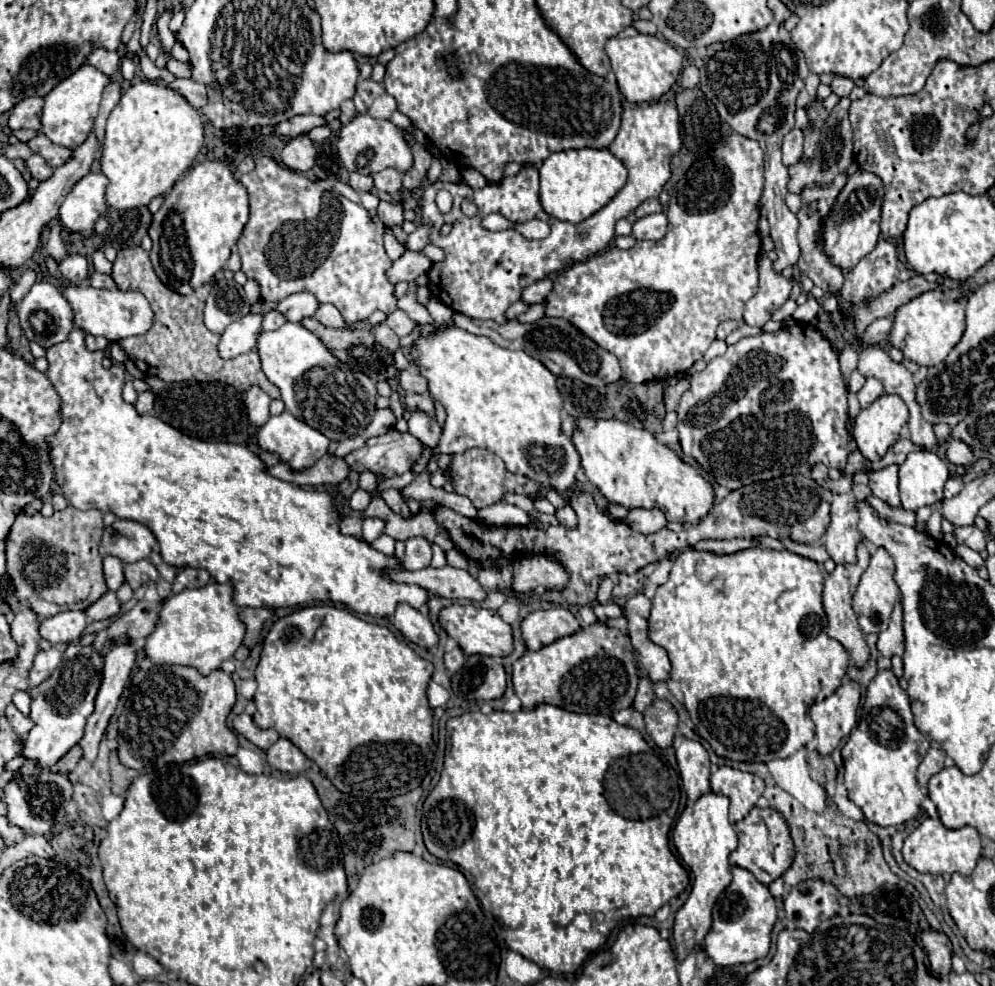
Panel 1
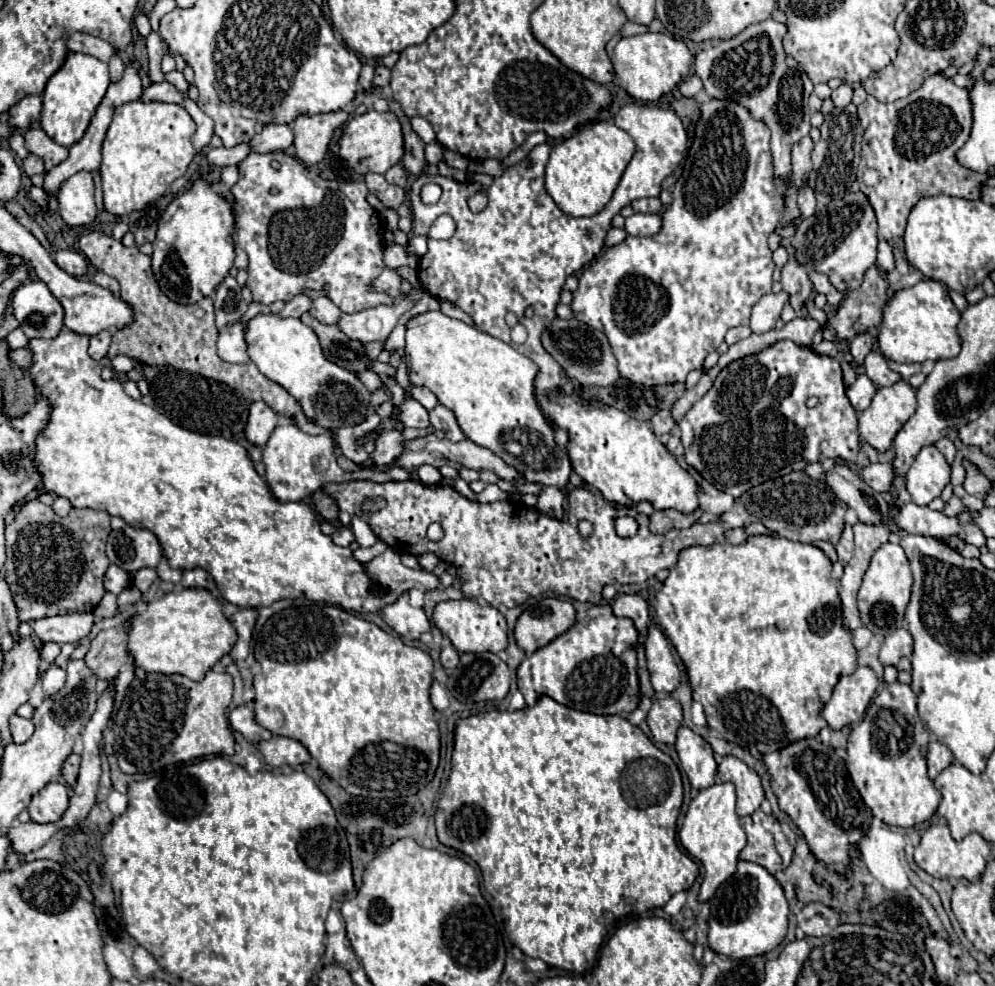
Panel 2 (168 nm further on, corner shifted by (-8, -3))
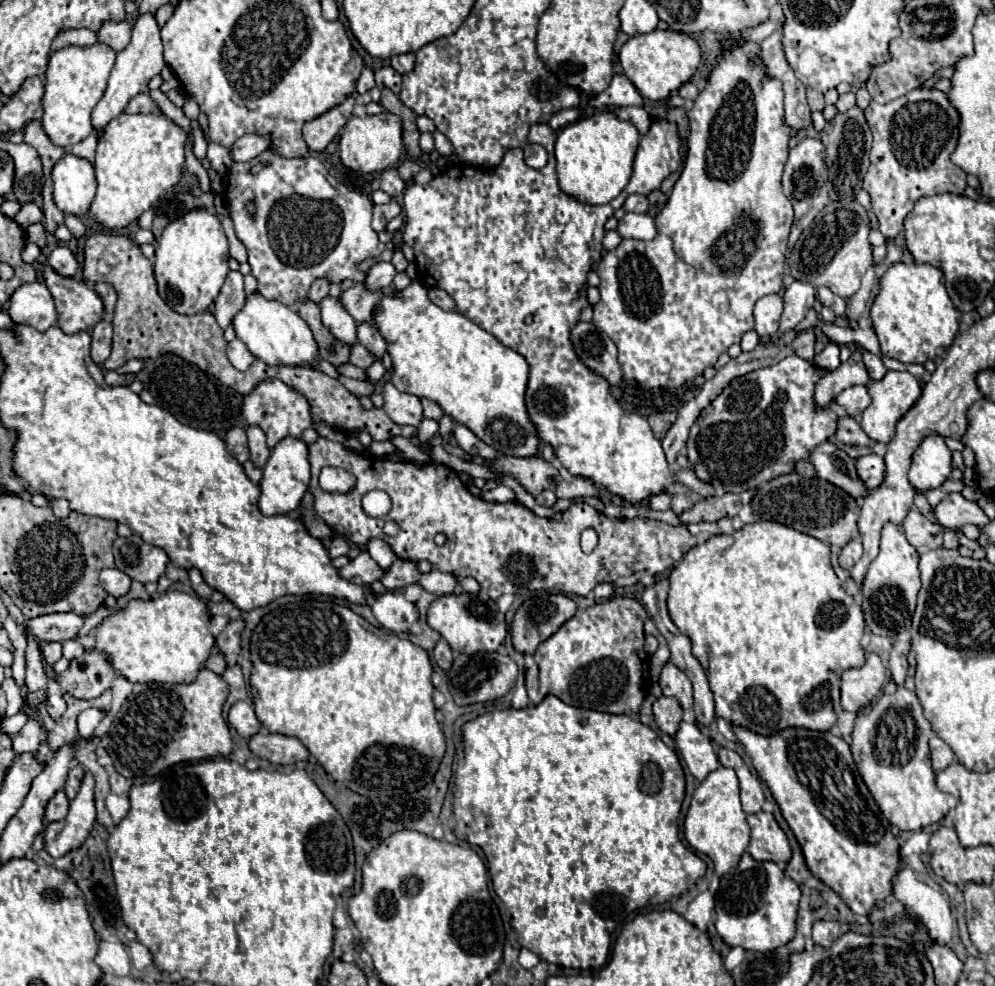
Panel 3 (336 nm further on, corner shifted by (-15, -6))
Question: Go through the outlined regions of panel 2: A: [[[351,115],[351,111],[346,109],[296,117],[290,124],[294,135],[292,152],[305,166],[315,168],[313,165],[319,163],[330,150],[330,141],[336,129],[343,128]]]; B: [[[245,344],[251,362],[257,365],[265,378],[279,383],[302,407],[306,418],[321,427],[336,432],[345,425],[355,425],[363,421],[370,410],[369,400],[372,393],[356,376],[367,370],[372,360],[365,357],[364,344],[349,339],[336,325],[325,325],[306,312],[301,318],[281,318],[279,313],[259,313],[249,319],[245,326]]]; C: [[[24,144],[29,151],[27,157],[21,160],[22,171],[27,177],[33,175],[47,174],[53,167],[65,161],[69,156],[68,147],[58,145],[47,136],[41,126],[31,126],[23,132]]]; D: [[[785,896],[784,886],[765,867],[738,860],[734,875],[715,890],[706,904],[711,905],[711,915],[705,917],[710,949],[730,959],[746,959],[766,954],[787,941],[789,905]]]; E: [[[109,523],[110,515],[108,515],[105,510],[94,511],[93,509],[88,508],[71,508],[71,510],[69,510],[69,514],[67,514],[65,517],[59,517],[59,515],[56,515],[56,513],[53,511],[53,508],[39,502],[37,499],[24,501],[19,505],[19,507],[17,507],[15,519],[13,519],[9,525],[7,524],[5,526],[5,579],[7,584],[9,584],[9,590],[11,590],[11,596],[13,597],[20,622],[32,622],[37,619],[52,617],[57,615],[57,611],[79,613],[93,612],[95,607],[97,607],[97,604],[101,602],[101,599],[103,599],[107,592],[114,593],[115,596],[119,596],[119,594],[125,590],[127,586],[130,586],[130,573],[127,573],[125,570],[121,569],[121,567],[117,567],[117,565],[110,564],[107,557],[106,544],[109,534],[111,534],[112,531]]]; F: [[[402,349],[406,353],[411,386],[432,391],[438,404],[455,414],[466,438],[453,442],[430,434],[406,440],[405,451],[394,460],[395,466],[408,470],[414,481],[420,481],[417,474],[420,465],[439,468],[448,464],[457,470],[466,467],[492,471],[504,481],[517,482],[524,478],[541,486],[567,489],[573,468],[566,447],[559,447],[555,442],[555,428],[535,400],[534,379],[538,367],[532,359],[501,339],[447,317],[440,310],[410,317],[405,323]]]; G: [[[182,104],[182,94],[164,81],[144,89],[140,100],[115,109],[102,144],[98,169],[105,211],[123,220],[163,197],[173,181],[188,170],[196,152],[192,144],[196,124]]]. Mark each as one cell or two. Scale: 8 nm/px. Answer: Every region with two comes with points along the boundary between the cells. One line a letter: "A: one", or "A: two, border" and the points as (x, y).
A: one
B: two, border (300, 318), (318, 338), (322, 353), (332, 362), (351, 370), (355, 374)
C: two, border (29, 154), (36, 154), (41, 159), (44, 173)
D: one
E: two, border (110, 564), (102, 577), (102, 584), (108, 591)
F: two, border (466, 438), (468, 437), (474, 442), (492, 450), (523, 477)
G: two, border (139, 100), (144, 102), (155, 100), (181, 105)

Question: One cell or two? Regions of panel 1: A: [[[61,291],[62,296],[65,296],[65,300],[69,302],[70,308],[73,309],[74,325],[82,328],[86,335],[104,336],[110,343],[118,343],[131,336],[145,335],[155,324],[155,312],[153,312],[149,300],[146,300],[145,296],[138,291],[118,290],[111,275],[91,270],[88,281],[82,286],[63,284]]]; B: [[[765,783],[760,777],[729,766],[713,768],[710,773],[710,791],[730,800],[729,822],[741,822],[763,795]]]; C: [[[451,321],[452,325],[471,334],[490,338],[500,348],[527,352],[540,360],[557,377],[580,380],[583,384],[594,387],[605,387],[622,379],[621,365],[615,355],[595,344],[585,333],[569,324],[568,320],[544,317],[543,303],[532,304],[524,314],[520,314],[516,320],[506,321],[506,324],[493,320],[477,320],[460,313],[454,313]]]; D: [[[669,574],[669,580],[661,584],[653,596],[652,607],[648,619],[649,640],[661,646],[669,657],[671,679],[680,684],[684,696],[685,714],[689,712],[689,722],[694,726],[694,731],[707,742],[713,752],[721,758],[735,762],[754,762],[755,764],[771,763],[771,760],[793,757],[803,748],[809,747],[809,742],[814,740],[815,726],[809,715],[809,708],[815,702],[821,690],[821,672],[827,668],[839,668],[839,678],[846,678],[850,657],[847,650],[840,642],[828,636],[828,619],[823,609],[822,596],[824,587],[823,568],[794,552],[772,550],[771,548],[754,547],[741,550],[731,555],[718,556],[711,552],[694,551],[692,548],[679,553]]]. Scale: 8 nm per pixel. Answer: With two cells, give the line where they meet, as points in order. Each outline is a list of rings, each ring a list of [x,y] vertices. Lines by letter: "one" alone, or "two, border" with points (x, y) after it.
A: two, border (86, 282), (98, 288), (116, 289)
B: one
C: two, border (543, 317), (541, 316), (532, 323), (521, 323), (516, 319)
D: one

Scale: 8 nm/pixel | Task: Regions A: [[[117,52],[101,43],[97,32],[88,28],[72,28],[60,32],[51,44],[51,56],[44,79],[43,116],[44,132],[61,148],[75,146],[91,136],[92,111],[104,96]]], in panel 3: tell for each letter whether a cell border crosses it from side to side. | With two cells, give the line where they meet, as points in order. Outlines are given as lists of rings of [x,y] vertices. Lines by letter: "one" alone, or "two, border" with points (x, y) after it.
A: two, border (100, 43), (86, 46), (68, 45), (51, 53)

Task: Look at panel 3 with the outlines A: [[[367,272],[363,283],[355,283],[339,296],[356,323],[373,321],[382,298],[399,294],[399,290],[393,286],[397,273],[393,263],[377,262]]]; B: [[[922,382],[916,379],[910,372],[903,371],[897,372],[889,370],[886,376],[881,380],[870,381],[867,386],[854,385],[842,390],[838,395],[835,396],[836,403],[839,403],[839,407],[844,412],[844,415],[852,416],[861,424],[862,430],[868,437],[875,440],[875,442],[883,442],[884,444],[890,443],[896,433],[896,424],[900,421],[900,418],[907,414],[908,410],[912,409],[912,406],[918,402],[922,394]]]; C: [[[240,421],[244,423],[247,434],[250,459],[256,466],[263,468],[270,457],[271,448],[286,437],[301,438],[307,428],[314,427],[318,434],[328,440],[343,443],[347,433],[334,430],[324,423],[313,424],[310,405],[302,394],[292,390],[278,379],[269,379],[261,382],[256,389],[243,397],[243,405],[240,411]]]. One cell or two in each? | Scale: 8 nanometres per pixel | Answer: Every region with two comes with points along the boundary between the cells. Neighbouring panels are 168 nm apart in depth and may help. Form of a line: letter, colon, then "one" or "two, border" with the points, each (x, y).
A: two, border (363, 282), (371, 289), (392, 285)
B: two, border (867, 386), (871, 402), (863, 410), (860, 421)
C: two, border (245, 427), (252, 424), (257, 425), (264, 432), (265, 442), (270, 448)

